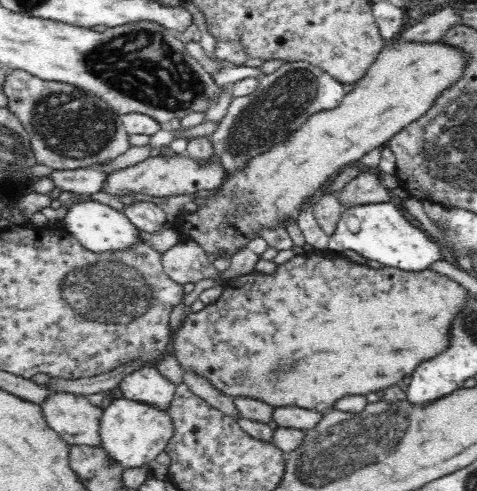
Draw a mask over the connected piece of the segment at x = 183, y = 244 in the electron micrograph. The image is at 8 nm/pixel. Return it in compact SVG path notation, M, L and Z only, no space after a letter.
M182 239L162 254L164 272L178 284L195 284L204 278L216 278L217 270L208 261L208 253L192 239Z

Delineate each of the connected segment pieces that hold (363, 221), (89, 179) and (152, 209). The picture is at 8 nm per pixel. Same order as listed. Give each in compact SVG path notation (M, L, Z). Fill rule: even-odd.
M376 203L348 207L340 217L336 232L329 238L331 250L352 250L367 260L380 262L384 267L408 272L431 268L434 262L444 261L444 250L422 228L412 225L392 203Z
M86 167L76 170L54 170L46 178L52 180L54 189L80 195L92 195L102 189L107 176L99 170L99 167Z
M142 201L131 206L126 206L124 213L134 226L137 226L141 232L144 232L144 235L160 233L163 228L170 224L165 212L163 212L163 208L152 204L151 201Z

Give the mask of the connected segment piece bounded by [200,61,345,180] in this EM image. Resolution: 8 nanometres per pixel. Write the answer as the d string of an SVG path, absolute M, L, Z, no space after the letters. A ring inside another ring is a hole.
M306 61L284 63L276 72L262 75L258 79L258 88L248 96L233 97L224 119L218 122L216 130L208 136L200 137L207 138L212 144L213 155L216 160L222 163L222 168L225 171L225 180L230 180L238 172L246 170L252 158L260 156L263 152L270 152L270 149L274 146L286 144L290 140L291 134L300 130L306 124L306 120L310 120L310 116L314 116L314 113L338 108L338 105L345 97L342 83L320 67Z

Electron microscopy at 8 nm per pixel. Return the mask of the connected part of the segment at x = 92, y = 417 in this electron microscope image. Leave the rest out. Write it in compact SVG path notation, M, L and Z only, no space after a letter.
M60 393L48 397L42 404L42 412L52 430L56 431L69 445L87 447L101 446L99 438L99 420L104 409L92 405L84 396Z

